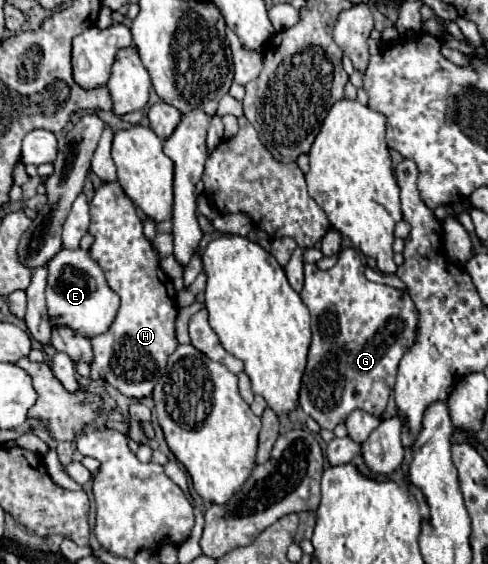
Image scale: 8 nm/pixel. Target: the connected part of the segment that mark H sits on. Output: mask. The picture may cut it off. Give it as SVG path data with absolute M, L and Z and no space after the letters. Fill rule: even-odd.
M102 181L90 201L90 229L94 237L90 257L104 269L106 283L120 295L120 309L114 323L102 335L90 337L94 359L90 361L90 379L104 379L120 393L142 399L152 395L158 377L166 369L168 357L176 351L176 289L162 271L160 257L142 231L142 221L134 201L118 181Z

